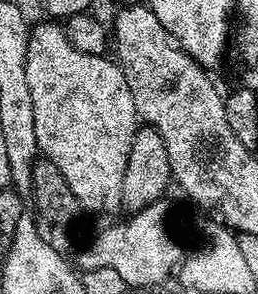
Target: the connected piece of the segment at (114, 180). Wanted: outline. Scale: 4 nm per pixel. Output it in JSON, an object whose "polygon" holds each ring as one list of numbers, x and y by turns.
{"polygon":[[53,20,45,21,49,22,41,22,38,26,36,23,30,29,29,43,27,44,27,88,31,88,31,108,35,108,37,149,44,157,49,158,55,164,55,168,59,168,59,172,63,172,63,180,67,180,67,188,71,188,71,192,75,192,82,211,89,213,90,210,93,214,109,214,112,210,120,211,122,209,123,172,127,172,127,156,131,156,131,140,135,136,139,125,135,100,131,100,131,88,127,88,127,80,123,76,120,66,112,57,105,54,91,56,91,52,79,52,79,48,75,48,71,44,71,40,65,35,64,25]]}

